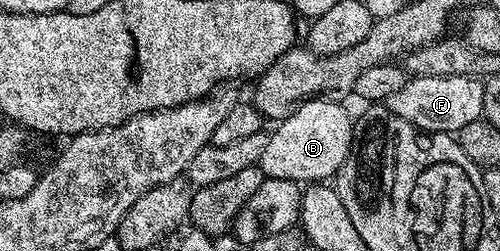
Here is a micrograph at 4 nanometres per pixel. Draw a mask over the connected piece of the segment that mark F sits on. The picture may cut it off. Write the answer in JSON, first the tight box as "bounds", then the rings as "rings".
{"bounds":[388,76,484,134],"rings":[[[414,76],[388,102],[389,108],[404,122],[424,132],[457,134],[468,122],[482,119],[484,83],[476,77]]]}

